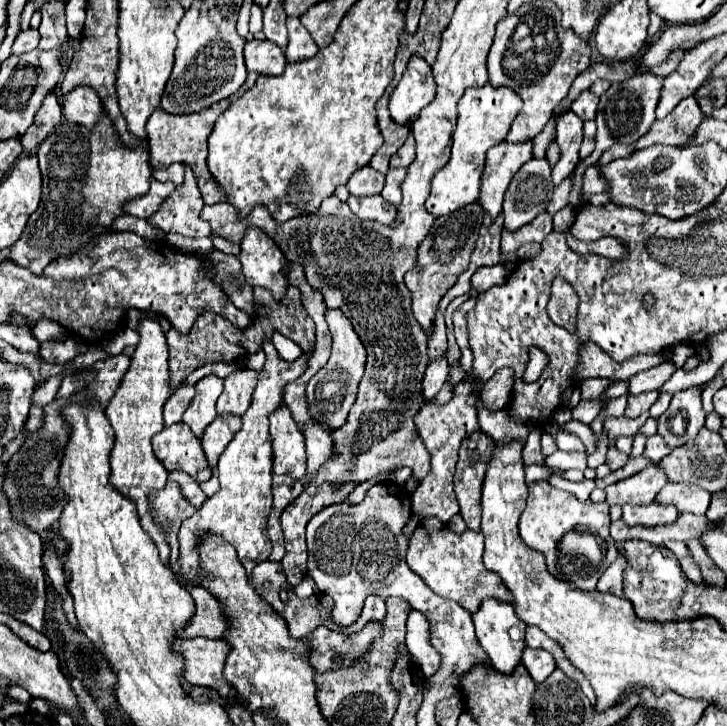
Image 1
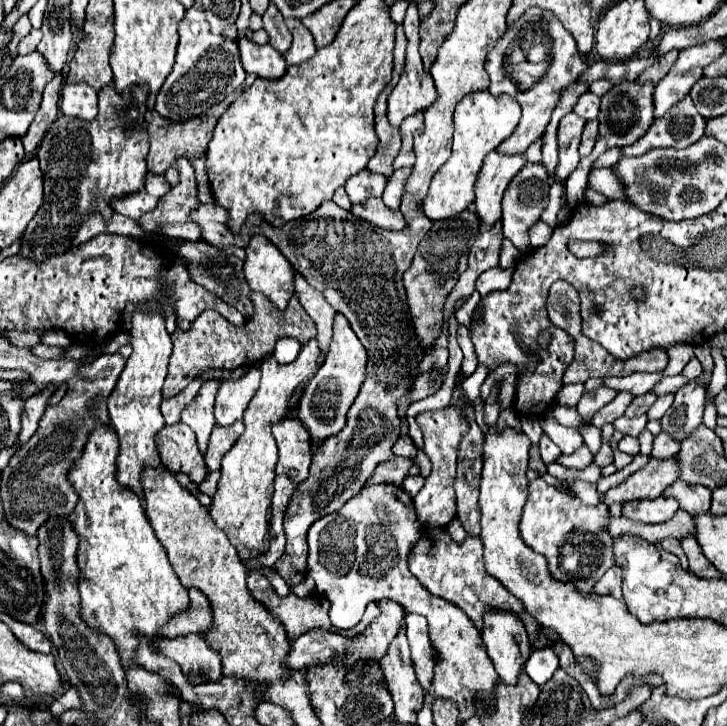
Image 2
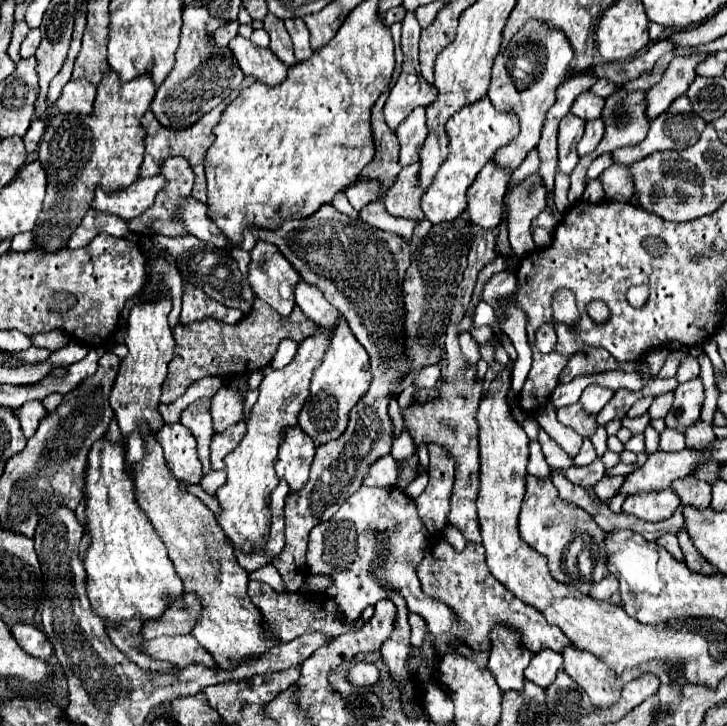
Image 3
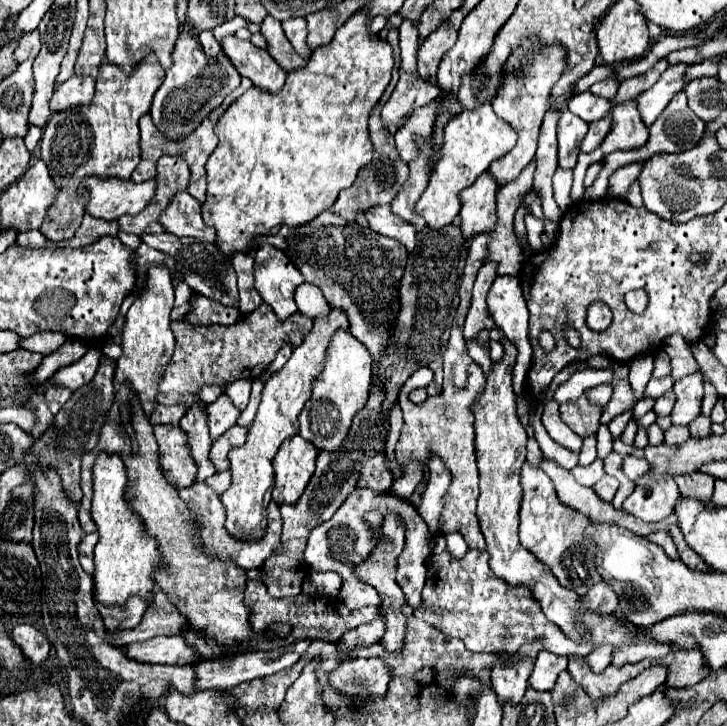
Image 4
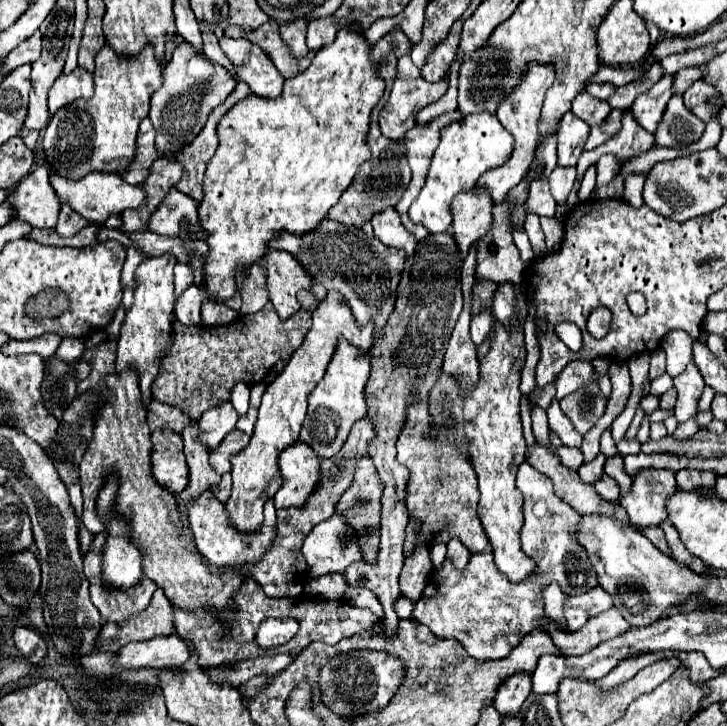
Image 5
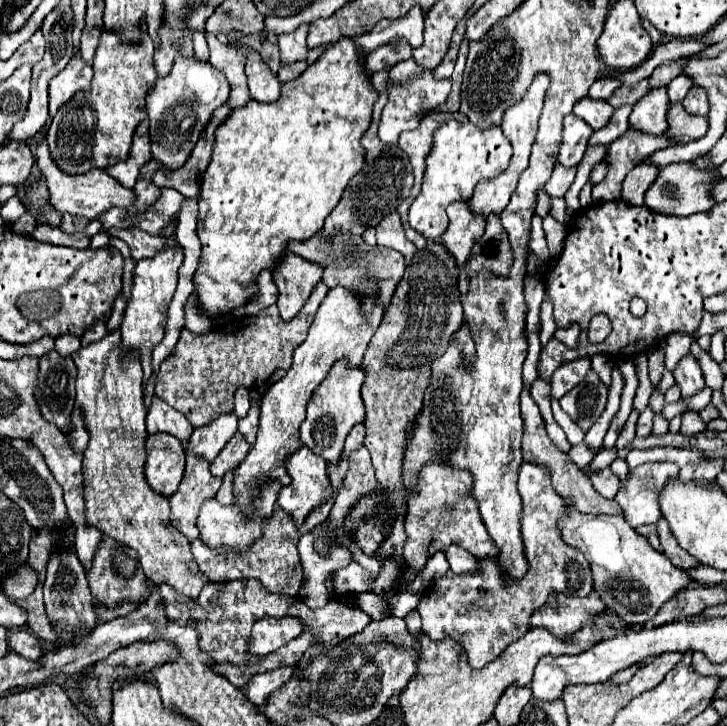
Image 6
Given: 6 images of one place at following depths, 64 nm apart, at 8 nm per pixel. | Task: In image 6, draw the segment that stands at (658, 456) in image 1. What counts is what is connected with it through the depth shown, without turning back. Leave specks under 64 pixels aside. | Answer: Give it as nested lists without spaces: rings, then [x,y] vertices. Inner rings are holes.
[[[686,412],[682,416],[680,432],[684,432],[686,436],[692,436],[692,434],[698,434],[698,432],[704,432],[704,430],[706,430],[706,422],[696,412]]]

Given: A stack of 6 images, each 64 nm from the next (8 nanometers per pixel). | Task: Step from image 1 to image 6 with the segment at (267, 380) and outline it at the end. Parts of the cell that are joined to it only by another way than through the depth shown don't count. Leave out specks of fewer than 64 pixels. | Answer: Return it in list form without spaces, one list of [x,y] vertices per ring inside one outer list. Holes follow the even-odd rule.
[[[334,286],[328,290],[326,298],[322,300],[314,322],[308,330],[308,338],[294,350],[294,364],[286,372],[282,380],[270,386],[270,390],[262,398],[262,414],[260,414],[260,428],[254,448],[248,452],[246,460],[234,470],[234,496],[238,506],[250,506],[256,490],[262,482],[266,482],[272,474],[272,478],[286,480],[286,460],[292,456],[302,444],[298,436],[298,428],[304,422],[306,416],[306,404],[310,402],[314,390],[320,386],[320,382],[328,376],[334,362],[346,358],[348,368],[358,368],[362,362],[362,356],[368,348],[370,338],[374,336],[376,328],[382,322],[384,316],[384,304],[380,300],[374,300],[372,310],[362,310],[362,296],[352,288]]]

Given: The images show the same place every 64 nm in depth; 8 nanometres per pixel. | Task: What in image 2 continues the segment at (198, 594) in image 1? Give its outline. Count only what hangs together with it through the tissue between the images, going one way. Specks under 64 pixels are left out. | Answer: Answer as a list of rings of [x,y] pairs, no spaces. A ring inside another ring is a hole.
[[[190,588],[188,610],[170,618],[168,624],[164,624],[156,630],[156,634],[176,638],[176,636],[204,632],[208,626],[212,626],[212,614],[210,614],[210,608],[208,608],[208,598],[200,590]]]

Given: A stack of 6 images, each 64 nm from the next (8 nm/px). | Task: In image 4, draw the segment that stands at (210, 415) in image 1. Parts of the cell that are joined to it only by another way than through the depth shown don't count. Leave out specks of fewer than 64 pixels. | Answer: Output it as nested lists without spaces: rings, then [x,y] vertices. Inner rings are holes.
[[[204,406],[192,408],[192,412],[186,412],[184,420],[180,422],[180,428],[188,436],[188,448],[190,448],[192,460],[198,468],[196,482],[204,482],[206,478],[214,476],[214,472],[216,472],[210,458],[208,458],[212,438],[208,436],[208,424],[204,420]]]

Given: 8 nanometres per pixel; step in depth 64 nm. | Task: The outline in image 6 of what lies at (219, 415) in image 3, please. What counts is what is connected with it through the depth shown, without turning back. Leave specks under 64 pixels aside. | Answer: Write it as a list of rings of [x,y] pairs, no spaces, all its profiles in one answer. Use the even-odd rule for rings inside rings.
[[[236,414],[220,416],[220,420],[214,420],[212,424],[208,424],[208,428],[194,430],[184,450],[186,454],[192,454],[196,458],[214,462],[214,458],[228,444],[228,440],[236,434],[236,430],[238,430]]]

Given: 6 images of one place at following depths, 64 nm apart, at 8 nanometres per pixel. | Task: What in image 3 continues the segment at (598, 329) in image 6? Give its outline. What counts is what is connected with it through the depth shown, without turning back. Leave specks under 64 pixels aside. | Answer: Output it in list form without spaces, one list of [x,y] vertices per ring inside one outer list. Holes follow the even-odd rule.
[[[596,300],[596,302],[590,302],[590,304],[588,304],[588,316],[590,316],[596,324],[604,324],[604,322],[608,322],[608,318],[610,318],[610,310],[608,310],[608,306],[606,306],[604,302]]]

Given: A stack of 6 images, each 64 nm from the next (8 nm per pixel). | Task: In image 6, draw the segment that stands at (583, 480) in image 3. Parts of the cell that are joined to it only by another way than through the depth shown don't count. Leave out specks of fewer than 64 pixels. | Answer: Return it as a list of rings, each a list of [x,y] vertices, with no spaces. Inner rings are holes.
[[[612,448],[612,450],[600,450],[598,454],[596,454],[596,458],[592,460],[594,464],[588,464],[588,470],[602,470],[602,468],[608,468],[610,464],[612,464],[612,460],[616,460],[616,448]]]

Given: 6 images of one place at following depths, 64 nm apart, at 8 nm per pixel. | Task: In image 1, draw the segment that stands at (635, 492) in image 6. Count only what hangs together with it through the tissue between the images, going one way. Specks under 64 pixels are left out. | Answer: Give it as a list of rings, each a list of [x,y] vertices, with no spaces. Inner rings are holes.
[[[652,502],[652,504],[646,504],[646,506],[630,506],[630,504],[624,504],[622,506],[624,510],[624,520],[626,524],[632,524],[632,526],[660,526],[660,524],[670,524],[670,520],[676,520],[676,514],[678,514],[678,508],[674,504],[658,504],[658,502]]]

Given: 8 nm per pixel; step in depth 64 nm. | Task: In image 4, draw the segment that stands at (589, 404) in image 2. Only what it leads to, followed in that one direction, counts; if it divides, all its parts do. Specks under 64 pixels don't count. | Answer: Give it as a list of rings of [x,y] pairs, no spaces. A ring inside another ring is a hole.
[[[600,384],[600,386],[592,388],[592,390],[588,390],[586,396],[588,396],[594,404],[600,404],[600,406],[604,407],[604,404],[606,404],[606,402],[610,400],[610,396],[612,396],[612,386],[610,386],[610,384]]]

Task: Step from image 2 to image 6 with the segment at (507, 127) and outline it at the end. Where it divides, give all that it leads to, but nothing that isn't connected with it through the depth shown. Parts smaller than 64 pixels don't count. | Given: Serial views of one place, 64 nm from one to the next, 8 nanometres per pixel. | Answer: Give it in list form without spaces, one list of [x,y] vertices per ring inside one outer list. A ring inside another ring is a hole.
[[[448,120],[446,124],[442,124],[436,132],[434,132],[434,142],[432,142],[432,150],[426,158],[426,170],[424,170],[424,184],[422,184],[422,192],[420,196],[412,202],[408,218],[410,218],[410,226],[422,234],[426,240],[436,240],[444,228],[448,226],[448,216],[446,216],[446,206],[452,202],[468,202],[474,194],[474,188],[478,186],[480,180],[492,180],[498,174],[502,174],[508,168],[508,160],[512,158],[512,146],[508,144],[508,140],[504,140],[504,134],[500,132],[500,128],[490,128],[480,132],[472,122],[456,122],[456,120]]]

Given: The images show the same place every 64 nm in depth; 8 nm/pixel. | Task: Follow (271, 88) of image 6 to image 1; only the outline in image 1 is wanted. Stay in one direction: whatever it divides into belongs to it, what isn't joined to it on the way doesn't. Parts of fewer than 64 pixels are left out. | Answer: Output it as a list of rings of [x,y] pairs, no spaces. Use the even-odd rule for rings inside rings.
[[[268,40],[246,42],[244,62],[246,62],[248,72],[258,72],[264,76],[280,76],[284,72],[284,66],[286,66],[284,50]]]

